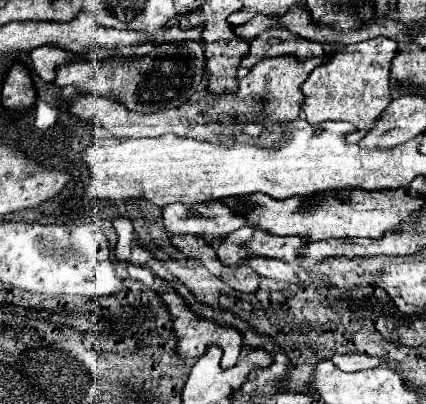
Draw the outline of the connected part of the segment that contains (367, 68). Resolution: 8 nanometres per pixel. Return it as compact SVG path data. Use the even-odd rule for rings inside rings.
M375 37L369 41L361 41L355 45L343 45L331 57L331 61L315 67L309 79L303 83L301 91L305 95L303 111L309 123L321 123L329 119L351 121L359 127L359 133L349 135L349 143L357 143L365 137L377 117L391 103L391 87L389 87L389 69L391 61L397 55L399 43L389 37Z

